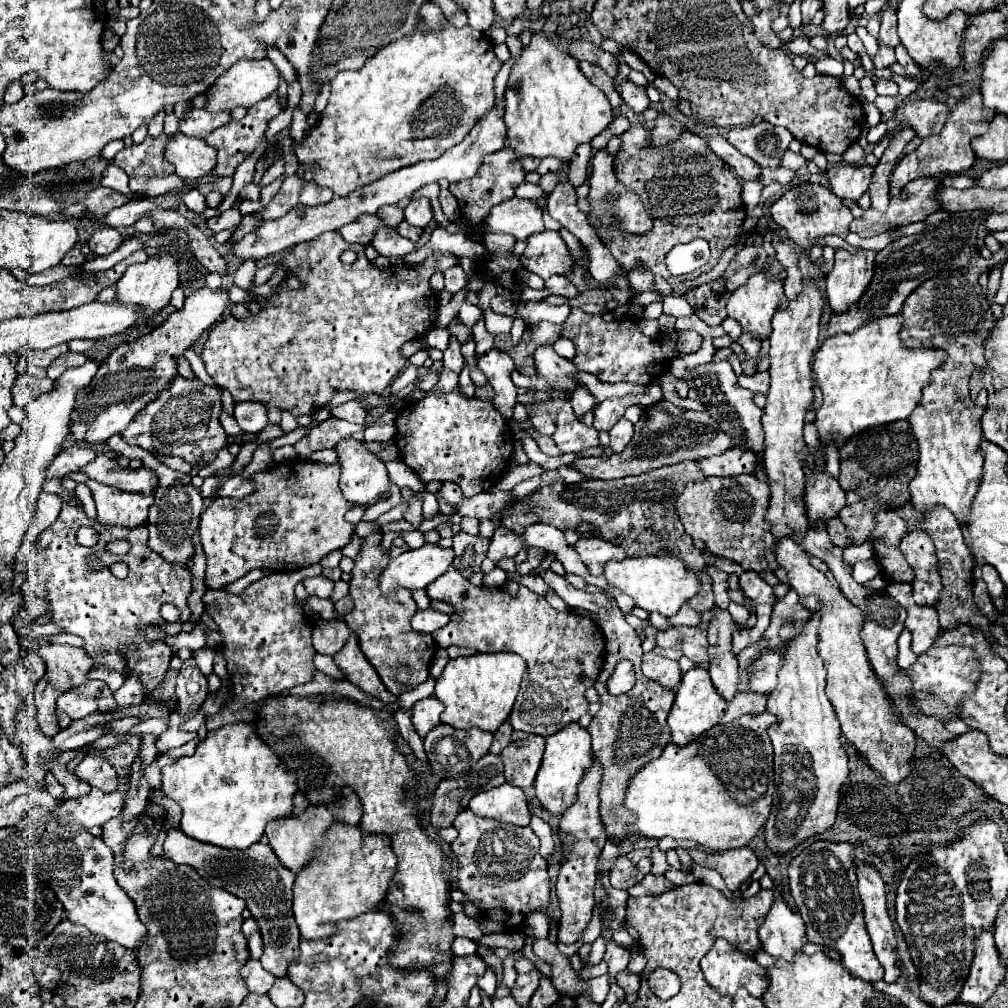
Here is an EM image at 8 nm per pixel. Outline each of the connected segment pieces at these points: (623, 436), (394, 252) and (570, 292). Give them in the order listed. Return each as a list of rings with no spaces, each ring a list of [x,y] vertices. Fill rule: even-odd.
[[[621,418],[611,430],[609,430],[609,436],[611,436],[611,448],[613,452],[621,452],[629,440],[633,438],[633,424],[627,420],[627,418]]]
[[[379,228],[379,232],[373,234],[371,238],[371,246],[381,254],[381,256],[387,256],[387,258],[393,258],[393,256],[399,256],[403,258],[405,254],[413,252],[415,250],[415,244],[403,236],[397,234],[397,230],[393,228]]]
[[[551,276],[547,282],[545,282],[545,288],[551,290],[551,294],[559,294],[559,296],[565,296],[565,298],[575,298],[577,290],[571,282],[567,282],[565,276]]]

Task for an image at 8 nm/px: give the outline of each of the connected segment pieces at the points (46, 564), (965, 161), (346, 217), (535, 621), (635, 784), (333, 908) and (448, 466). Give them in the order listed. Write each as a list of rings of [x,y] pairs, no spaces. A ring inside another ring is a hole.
[[[65,504],[61,508],[59,518],[37,538],[37,554],[39,560],[29,564],[27,580],[23,584],[25,594],[43,596],[49,600],[47,612],[53,616],[53,624],[63,628],[69,634],[77,634],[85,640],[85,650],[93,658],[95,666],[109,666],[111,670],[133,674],[137,672],[149,692],[163,680],[169,660],[171,648],[165,642],[149,642],[145,636],[145,628],[159,626],[167,636],[175,636],[181,632],[181,624],[191,618],[191,610],[187,606],[187,598],[191,594],[191,572],[187,566],[175,566],[163,560],[159,554],[147,548],[147,526],[141,524],[135,530],[113,526],[105,528],[95,520],[89,520],[85,512],[77,506]],[[79,526],[89,526],[99,532],[99,542],[91,548],[81,546],[75,540]],[[123,538],[131,544],[129,554],[115,556],[115,562],[125,562],[129,568],[127,578],[119,580],[111,574],[109,568],[99,572],[87,570],[87,560],[91,554],[97,556],[113,556],[105,550],[107,542]],[[169,602],[177,606],[181,618],[177,622],[165,622],[159,614],[159,608]]]
[[[973,90],[969,94],[965,94],[963,100],[959,100],[949,114],[947,124],[943,126],[943,130],[937,136],[929,136],[927,140],[921,142],[921,146],[913,152],[913,154],[905,154],[901,158],[901,162],[897,164],[897,168],[891,174],[891,190],[889,196],[895,198],[897,192],[901,192],[905,188],[907,182],[919,178],[919,176],[941,176],[941,174],[961,174],[967,172],[973,162],[975,162],[975,152],[971,150],[971,140],[975,136],[981,136],[987,132],[989,122],[993,120],[995,112],[983,106],[983,98],[981,92]]]
[[[495,104],[469,130],[469,134],[465,136],[463,142],[455,144],[443,156],[439,156],[435,160],[425,160],[425,162],[419,162],[419,164],[413,164],[413,166],[399,168],[397,172],[391,172],[391,174],[387,174],[387,176],[383,176],[383,178],[379,178],[379,180],[375,180],[375,182],[371,182],[371,184],[367,184],[367,186],[363,186],[359,190],[353,190],[347,196],[333,194],[331,202],[327,202],[327,204],[321,204],[321,206],[297,204],[295,208],[291,208],[285,216],[281,216],[277,220],[261,220],[261,224],[253,232],[249,232],[245,238],[241,238],[239,242],[233,244],[233,254],[237,258],[241,258],[241,260],[249,260],[249,258],[261,260],[261,258],[267,258],[271,254],[277,254],[277,252],[283,252],[287,248],[293,248],[295,244],[309,242],[309,240],[317,238],[323,232],[337,230],[343,224],[355,222],[355,218],[361,216],[361,214],[375,214],[385,204],[397,204],[401,198],[411,198],[411,194],[415,190],[423,188],[425,184],[437,182],[441,178],[445,178],[449,182],[459,182],[459,180],[471,178],[471,174],[477,172],[479,164],[483,162],[483,158],[487,154],[499,152],[505,146],[507,130],[505,130],[505,122],[503,122],[503,112],[505,110]]]
[[[453,566],[427,586],[427,594],[433,600],[449,602],[457,610],[451,622],[435,632],[437,646],[465,646],[477,652],[515,652],[525,658],[525,680],[529,686],[521,686],[521,696],[517,696],[509,716],[513,730],[551,736],[587,712],[589,702],[583,692],[595,684],[605,652],[603,634],[593,620],[589,622],[589,616],[557,612],[547,604],[545,596],[529,592],[525,586],[519,588],[517,596],[511,596],[503,588],[473,586]]]
[[[767,712],[759,716],[743,716],[731,724],[717,724],[683,748],[667,744],[661,758],[643,766],[629,782],[625,806],[637,814],[637,822],[627,826],[629,832],[657,840],[663,836],[671,836],[675,840],[695,840],[705,848],[717,850],[747,846],[765,824],[771,796],[775,792],[773,750],[767,736],[767,726],[773,722],[775,718],[771,718]]]
[[[331,826],[331,832],[323,834],[323,842],[319,842],[319,854],[315,854],[315,862],[297,874],[293,884],[293,914],[297,926],[301,930],[303,940],[323,940],[337,932],[337,922],[343,918],[351,918],[363,912],[371,912],[381,900],[385,900],[391,878],[397,872],[397,856],[391,848],[391,840],[387,834],[367,834],[359,826]]]
[[[459,390],[451,394],[427,394],[403,410],[395,424],[395,444],[403,462],[421,482],[455,482],[467,498],[493,488],[511,460],[513,436],[505,418],[493,408],[483,408],[483,400],[461,396]]]

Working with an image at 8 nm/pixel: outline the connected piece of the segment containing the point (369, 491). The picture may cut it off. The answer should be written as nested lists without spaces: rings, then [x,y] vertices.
[[[347,438],[335,450],[341,462],[341,492],[349,502],[369,508],[379,498],[391,494],[385,464],[367,452],[361,442]]]

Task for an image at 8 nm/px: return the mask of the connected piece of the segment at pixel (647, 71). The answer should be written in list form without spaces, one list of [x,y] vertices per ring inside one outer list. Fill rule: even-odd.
[[[623,48],[623,60],[633,68],[633,70],[639,70],[647,80],[649,80],[649,84],[653,84],[653,80],[655,80],[655,74],[651,72],[651,68],[635,54],[635,52],[631,52],[631,50],[627,50],[627,48]]]

